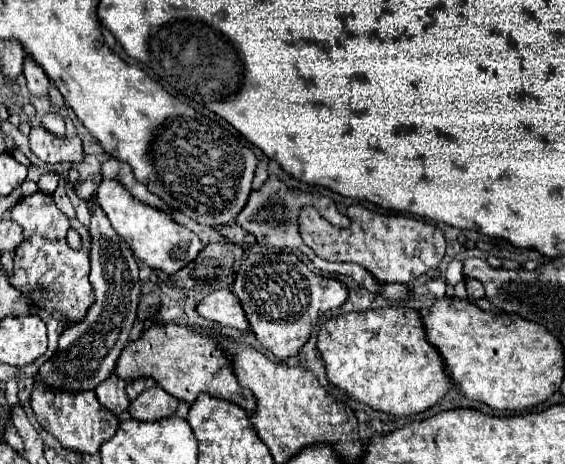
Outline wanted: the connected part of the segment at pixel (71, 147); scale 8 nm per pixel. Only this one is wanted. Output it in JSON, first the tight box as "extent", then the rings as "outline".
{"extent":[28,126,84,164],"outline":[[[38,126],[32,128],[28,138],[32,154],[36,154],[46,164],[56,164],[56,162],[78,164],[84,160],[82,140],[78,136],[58,140],[56,136],[50,136],[50,132],[46,132],[42,126]]]}

